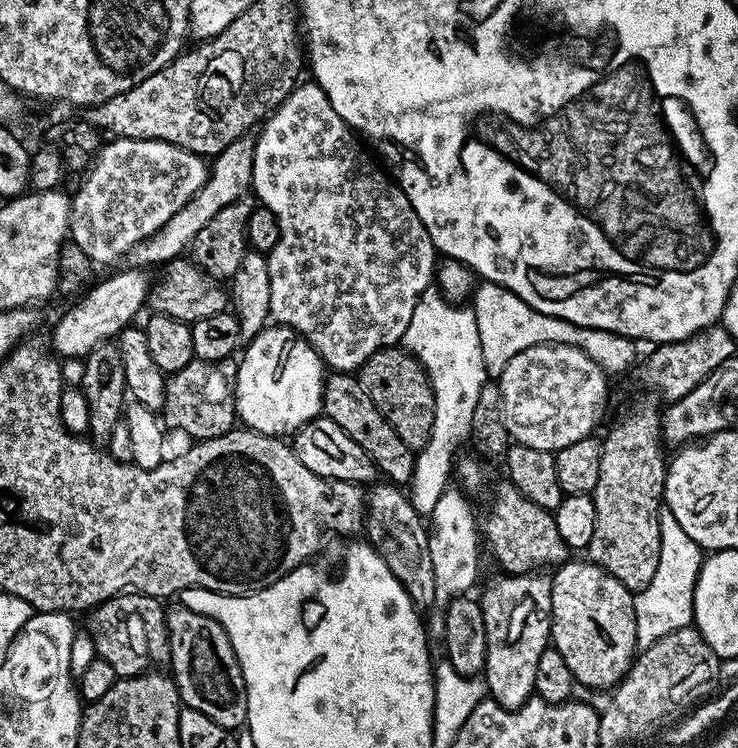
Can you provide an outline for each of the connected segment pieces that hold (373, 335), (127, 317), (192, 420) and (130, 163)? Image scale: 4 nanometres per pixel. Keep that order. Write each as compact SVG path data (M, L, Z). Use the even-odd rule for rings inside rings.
M314 82L307 83L301 83L292 89L292 93L281 102L280 107L263 121L256 136L251 191L255 199L263 207L268 208L270 214L274 214L274 218L278 218L280 230L278 246L274 246L274 250L267 253L270 266L270 316L277 325L293 328L295 332L299 332L306 342L310 342L312 349L329 369L352 374L363 366L366 358L370 358L370 354L374 354L380 348L399 345L403 341L406 326L410 326L410 317L414 313L419 295L433 283L434 273L438 267L438 253L432 244L430 234L426 234L426 226L422 226L422 218L414 214L414 206L410 206L410 198L406 198L399 184L383 167L380 169L364 153L365 145L361 143L357 133L353 132L349 124L342 118L338 118L334 106L330 106L330 98L326 98L326 94Z
M125 267L124 272L118 272L114 276L108 276L105 280L100 281L98 284L87 289L75 301L76 304L60 321L56 324L56 329L53 330L52 336L50 335L50 344L54 349L57 357L85 357L89 352L92 352L105 342L111 341L113 338L120 335L120 331L126 327L129 327L133 323L132 320L140 312L140 307L145 307L148 299L148 293L150 291L150 279L148 280L149 273L139 268Z
M193 358L182 370L171 373L164 381L162 420L169 429L181 428L193 441L218 438L233 431L236 415L236 370L238 364L229 358L202 361Z
M115 137L97 153L88 178L71 197L69 237L93 263L108 264L153 236L208 180L207 161L161 140Z

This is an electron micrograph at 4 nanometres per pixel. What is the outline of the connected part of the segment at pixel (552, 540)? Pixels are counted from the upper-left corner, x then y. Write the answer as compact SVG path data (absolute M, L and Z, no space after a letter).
M476 459L477 461L462 460L454 468L455 475L457 477L460 475L459 487L472 498L485 495L484 516L482 512L478 528L481 535L486 537L487 551L488 548L492 551L497 562L504 567L501 569L505 573L519 574L533 570L544 570L547 564L559 566L569 559L570 549L561 534L558 534L558 526L549 509L530 502L530 498L521 494L507 478L501 478L493 486L492 492L488 492L488 476L484 473L483 468L485 465L479 459Z

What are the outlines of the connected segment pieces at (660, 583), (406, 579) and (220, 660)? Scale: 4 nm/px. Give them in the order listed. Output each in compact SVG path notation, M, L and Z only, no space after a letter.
M661 507L658 570L654 570L654 578L650 578L650 586L646 586L634 596L637 649L643 650L654 646L658 638L666 638L666 634L674 634L674 630L682 630L693 623L694 590L696 579L700 577L701 563L700 545L692 541L690 534L686 534L682 526L678 526L678 518L674 518L674 514L670 514L668 508Z
M376 482L367 489L364 525L367 543L371 544L384 561L390 566L390 574L398 578L402 590L416 605L417 609L433 607L436 604L434 590L434 566L430 562L430 528L425 517L414 510L407 495L391 482Z
M179 602L166 612L168 622L168 655L171 675L180 691L181 701L187 707L214 718L218 726L229 730L245 727L248 718L248 699L242 670L226 630L206 614L198 614Z

